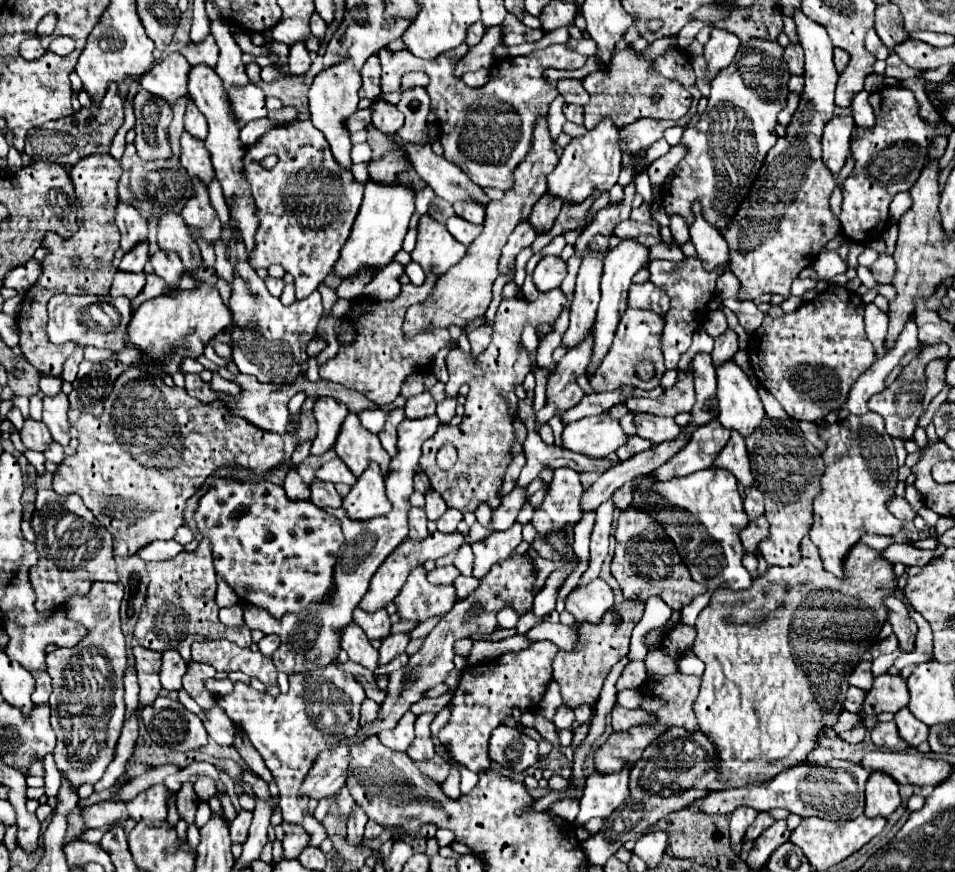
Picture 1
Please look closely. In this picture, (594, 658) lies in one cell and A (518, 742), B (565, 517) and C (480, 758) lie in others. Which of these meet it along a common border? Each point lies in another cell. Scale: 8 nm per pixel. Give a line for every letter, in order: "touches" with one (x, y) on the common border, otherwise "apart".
A: apart
B: apart
C: touches (551, 664)

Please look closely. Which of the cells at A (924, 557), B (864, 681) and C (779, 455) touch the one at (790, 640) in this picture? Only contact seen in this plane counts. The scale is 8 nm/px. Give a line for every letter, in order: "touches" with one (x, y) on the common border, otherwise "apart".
A: touches (885, 558)
B: touches (852, 670)
C: touches (783, 565)

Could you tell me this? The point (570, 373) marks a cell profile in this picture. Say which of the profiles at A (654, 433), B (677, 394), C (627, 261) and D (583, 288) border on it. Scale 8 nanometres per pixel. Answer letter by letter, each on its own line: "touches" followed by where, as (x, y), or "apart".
A: apart
B: apart
C: touches (591, 354)
D: touches (579, 343)

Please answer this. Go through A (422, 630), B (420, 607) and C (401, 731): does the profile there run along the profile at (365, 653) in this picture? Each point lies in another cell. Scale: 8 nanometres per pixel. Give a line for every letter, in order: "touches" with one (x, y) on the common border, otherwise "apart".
A: apart
B: apart
C: apart

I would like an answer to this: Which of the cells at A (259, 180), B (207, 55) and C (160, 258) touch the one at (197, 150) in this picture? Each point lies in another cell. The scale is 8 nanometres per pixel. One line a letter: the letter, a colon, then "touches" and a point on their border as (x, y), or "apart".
A: apart
B: apart
C: apart

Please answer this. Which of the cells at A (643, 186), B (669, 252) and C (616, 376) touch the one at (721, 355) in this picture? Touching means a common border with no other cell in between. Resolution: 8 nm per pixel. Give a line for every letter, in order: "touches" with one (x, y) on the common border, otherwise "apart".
A: apart
B: apart
C: apart

